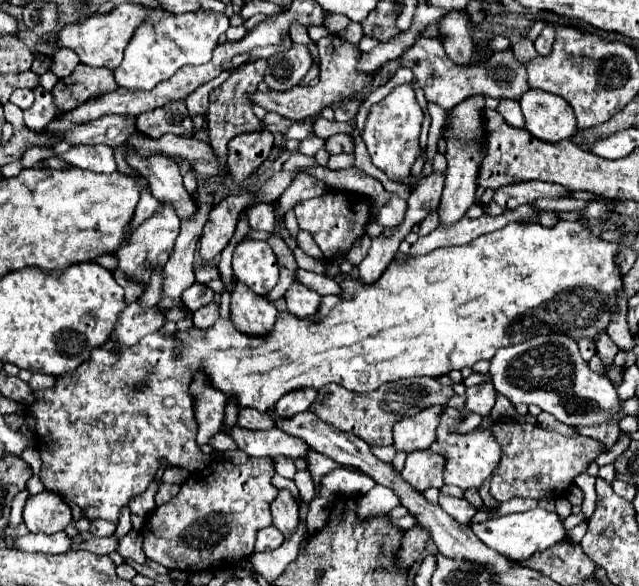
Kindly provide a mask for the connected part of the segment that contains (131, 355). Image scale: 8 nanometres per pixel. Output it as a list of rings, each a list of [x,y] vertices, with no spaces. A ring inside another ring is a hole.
[[[558,220],[556,226],[542,226],[540,222],[514,222],[508,224],[500,230],[494,230],[490,234],[482,234],[478,238],[474,238],[468,244],[462,246],[448,246],[448,248],[436,248],[430,254],[418,256],[418,258],[410,258],[410,260],[392,260],[390,266],[384,270],[384,274],[380,276],[378,282],[374,282],[372,286],[364,284],[360,278],[348,278],[344,280],[342,286],[342,296],[324,296],[318,314],[314,314],[314,318],[304,318],[298,320],[288,312],[280,312],[278,320],[274,324],[274,330],[268,336],[246,336],[242,332],[238,332],[230,320],[216,320],[214,326],[210,326],[208,330],[198,330],[192,328],[190,332],[176,332],[174,338],[164,338],[160,332],[154,332],[146,338],[142,338],[136,346],[126,348],[116,352],[112,342],[106,342],[98,348],[92,350],[90,360],[86,360],[84,364],[80,364],[74,374],[64,374],[58,378],[58,384],[54,388],[48,390],[40,390],[36,392],[36,402],[32,406],[28,406],[28,414],[36,416],[38,424],[36,424],[36,448],[40,452],[42,458],[42,484],[46,486],[46,490],[52,492],[60,492],[66,498],[70,498],[72,502],[76,502],[86,514],[88,520],[108,520],[118,524],[120,520],[120,512],[124,506],[128,506],[128,500],[142,494],[148,484],[154,480],[154,474],[160,466],[160,460],[166,458],[168,464],[172,466],[182,466],[190,472],[194,470],[202,470],[202,466],[206,466],[210,462],[210,456],[202,454],[200,448],[196,448],[196,418],[194,418],[194,408],[192,408],[192,398],[188,394],[188,384],[194,378],[194,372],[204,368],[210,382],[220,388],[222,392],[226,392],[226,396],[236,394],[236,400],[240,404],[240,408],[248,406],[248,408],[256,408],[260,412],[266,412],[270,408],[276,406],[278,398],[290,390],[296,388],[322,388],[326,384],[338,382],[348,390],[356,390],[356,392],[372,392],[378,386],[386,384],[386,382],[394,382],[394,380],[402,380],[402,378],[412,378],[412,376],[442,376],[448,374],[450,370],[462,370],[464,366],[474,366],[478,360],[492,360],[496,350],[502,346],[512,346],[512,344],[522,344],[528,338],[540,336],[540,334],[566,334],[568,338],[574,338],[576,342],[580,342],[582,338],[590,338],[592,342],[598,340],[600,334],[606,334],[608,324],[612,322],[612,316],[618,312],[616,302],[620,298],[622,292],[622,274],[620,274],[620,266],[616,264],[616,256],[618,256],[618,244],[616,242],[606,242],[602,240],[600,234],[594,234],[588,226],[582,226],[582,222],[566,222],[566,220]],[[176,348],[182,348],[182,356],[174,358]]]

